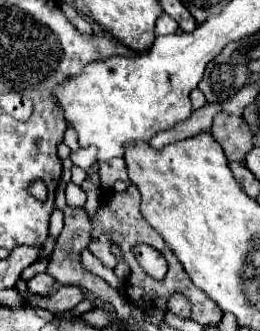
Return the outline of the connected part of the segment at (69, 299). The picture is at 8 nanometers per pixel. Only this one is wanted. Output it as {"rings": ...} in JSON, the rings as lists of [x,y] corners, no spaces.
{"rings":[[[61,286],[53,296],[45,296],[45,298],[33,296],[31,306],[33,308],[47,308],[57,314],[57,312],[73,310],[83,298],[85,298],[85,294],[77,286]]]}

